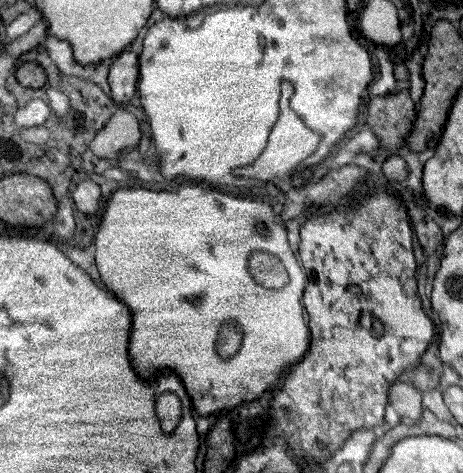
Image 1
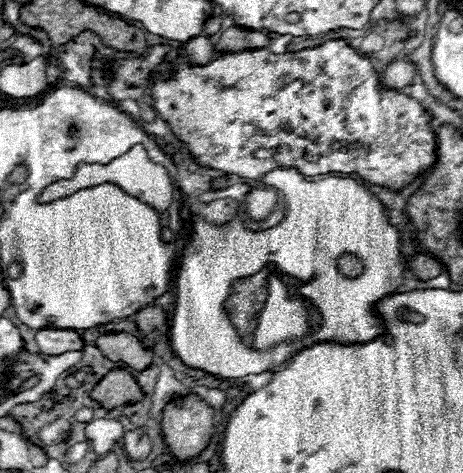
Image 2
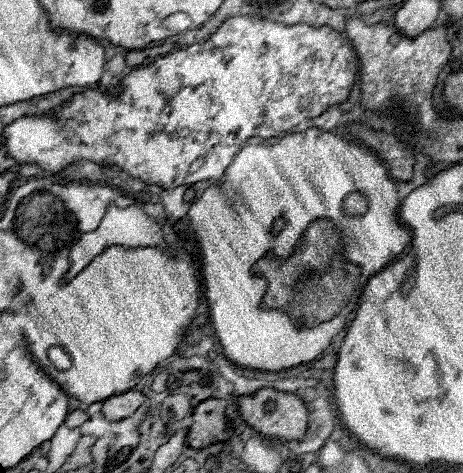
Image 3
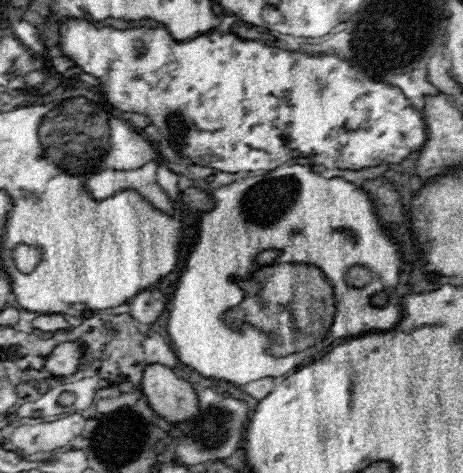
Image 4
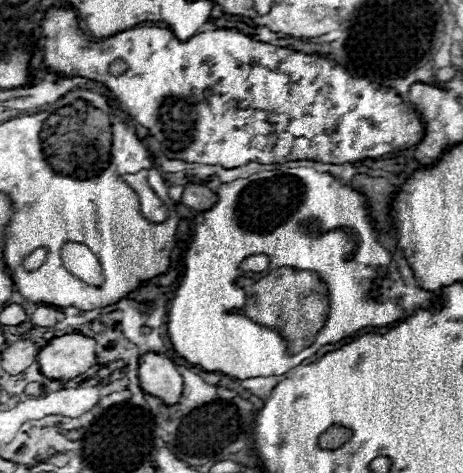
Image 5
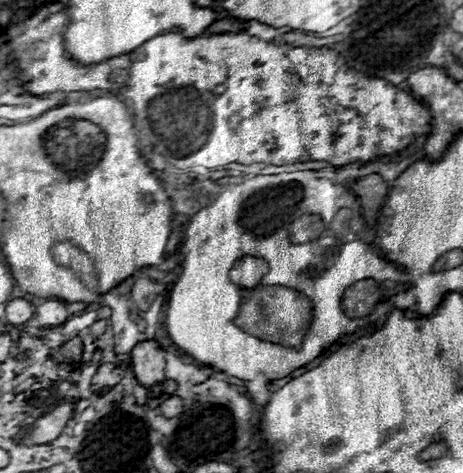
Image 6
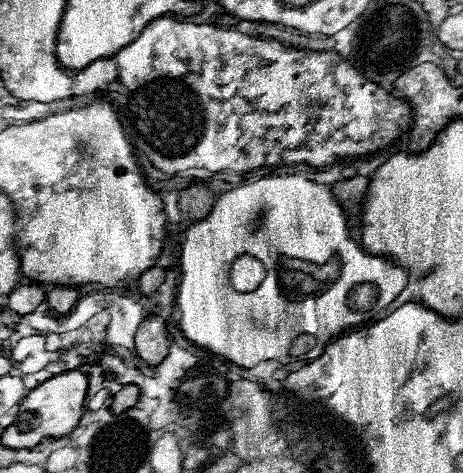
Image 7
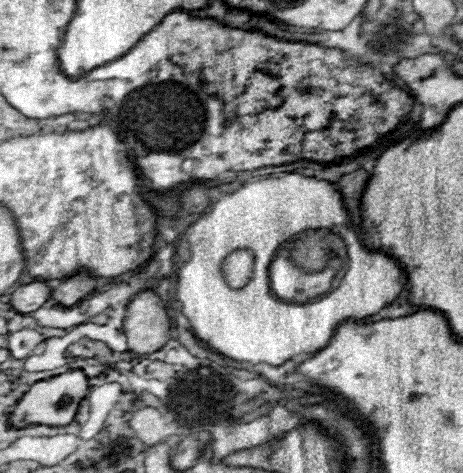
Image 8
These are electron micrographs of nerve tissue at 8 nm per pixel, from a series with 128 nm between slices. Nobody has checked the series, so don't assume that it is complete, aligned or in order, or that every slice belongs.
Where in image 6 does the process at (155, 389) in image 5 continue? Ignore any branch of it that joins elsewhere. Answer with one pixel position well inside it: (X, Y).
(148, 361)

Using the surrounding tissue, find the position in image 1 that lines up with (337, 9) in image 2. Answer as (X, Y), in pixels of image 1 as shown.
(461, 333)

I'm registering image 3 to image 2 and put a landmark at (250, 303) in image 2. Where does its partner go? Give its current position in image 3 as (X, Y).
(282, 284)

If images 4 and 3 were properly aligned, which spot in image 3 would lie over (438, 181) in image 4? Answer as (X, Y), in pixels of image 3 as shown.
(384, 87)

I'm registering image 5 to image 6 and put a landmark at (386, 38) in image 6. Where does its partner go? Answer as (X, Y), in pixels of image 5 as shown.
(382, 45)

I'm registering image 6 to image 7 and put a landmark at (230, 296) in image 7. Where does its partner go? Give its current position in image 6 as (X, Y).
(224, 295)

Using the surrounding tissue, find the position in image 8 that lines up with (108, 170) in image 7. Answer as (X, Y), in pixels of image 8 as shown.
(106, 175)

